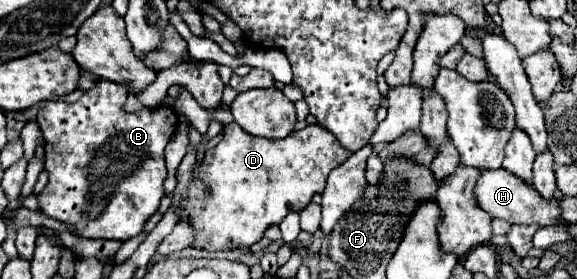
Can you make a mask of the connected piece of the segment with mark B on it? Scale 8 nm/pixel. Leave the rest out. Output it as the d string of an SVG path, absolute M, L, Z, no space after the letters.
M98 81L98 85L84 93L76 103L46 101L38 111L38 125L46 139L46 165L48 183L38 195L40 209L70 227L82 237L92 239L118 239L126 241L136 237L146 221L158 211L160 199L166 195L164 179L168 175L164 163L164 147L176 131L178 117L170 105L156 109L142 107L134 113L124 109L128 91L112 81Z

